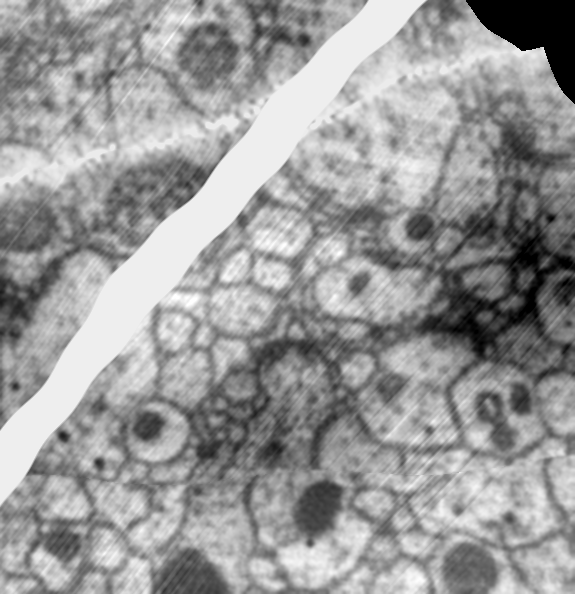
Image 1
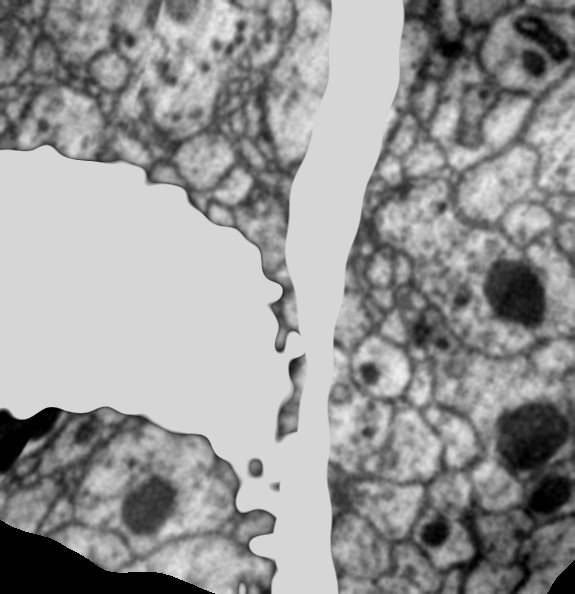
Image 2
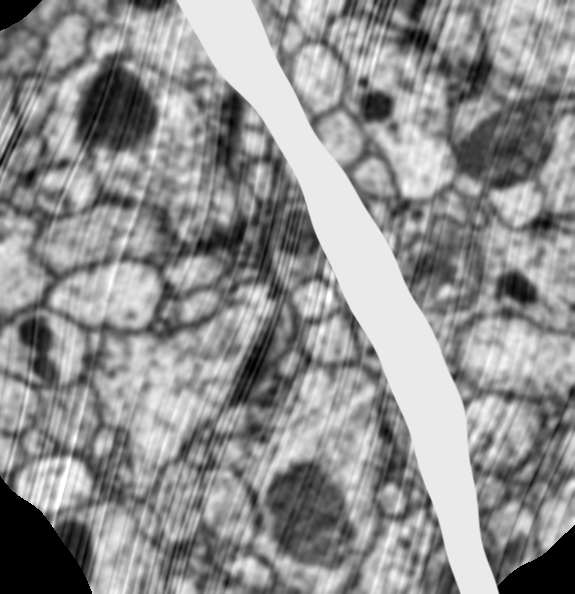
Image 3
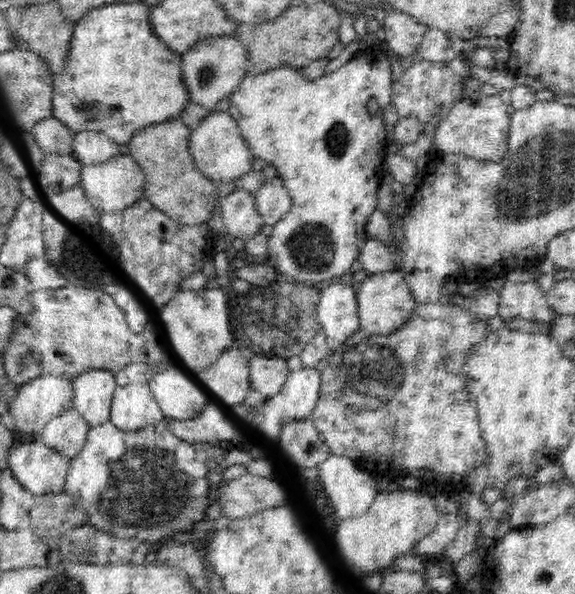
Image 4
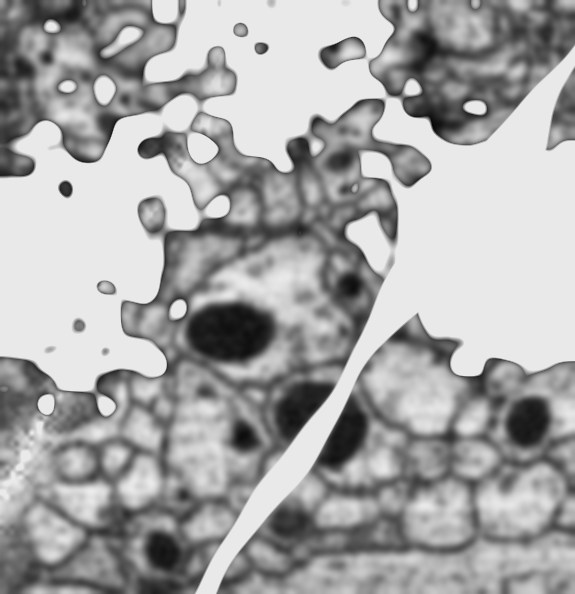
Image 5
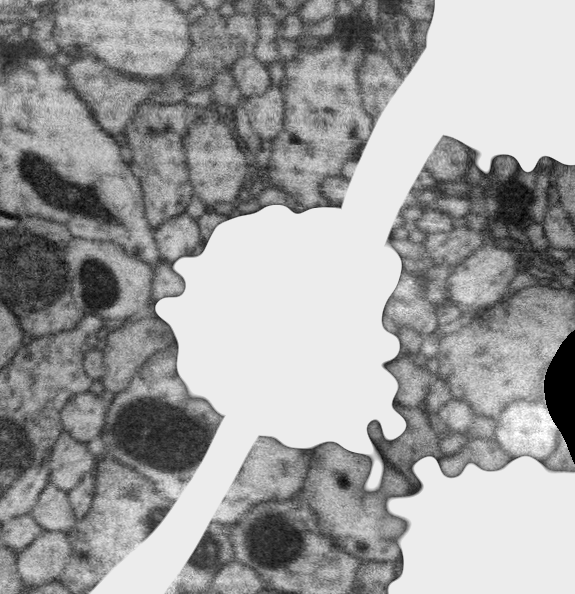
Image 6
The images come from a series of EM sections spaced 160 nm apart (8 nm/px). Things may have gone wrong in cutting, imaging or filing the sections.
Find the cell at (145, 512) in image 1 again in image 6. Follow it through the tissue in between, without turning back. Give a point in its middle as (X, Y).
(72, 463)

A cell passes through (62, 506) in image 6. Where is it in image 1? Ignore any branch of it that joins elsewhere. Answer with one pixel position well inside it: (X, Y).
(170, 504)

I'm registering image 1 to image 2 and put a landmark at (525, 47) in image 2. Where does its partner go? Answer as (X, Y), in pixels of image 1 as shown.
(492, 396)

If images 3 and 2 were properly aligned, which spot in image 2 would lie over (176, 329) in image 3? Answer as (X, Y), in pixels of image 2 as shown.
(409, 110)

